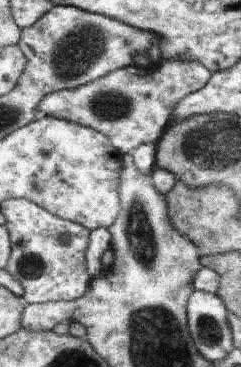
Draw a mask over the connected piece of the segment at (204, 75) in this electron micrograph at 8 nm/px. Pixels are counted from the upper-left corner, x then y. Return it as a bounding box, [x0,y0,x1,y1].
[37,60,210,155]

